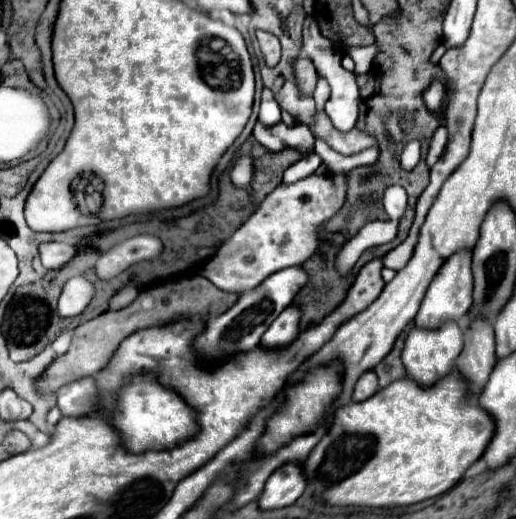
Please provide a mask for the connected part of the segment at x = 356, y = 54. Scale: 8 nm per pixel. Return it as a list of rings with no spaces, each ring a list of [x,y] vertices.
[[[364,46],[364,48],[350,48],[346,50],[348,56],[352,56],[352,60],[356,62],[356,68],[354,68],[354,74],[366,74],[372,66],[372,60],[374,60],[374,54],[376,52],[376,46]]]

